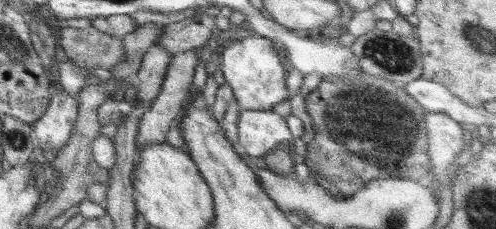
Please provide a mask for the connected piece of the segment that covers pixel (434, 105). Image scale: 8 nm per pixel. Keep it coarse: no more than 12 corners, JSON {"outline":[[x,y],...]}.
{"outline":[[419,77],[405,92],[428,112],[473,122],[475,107],[441,83]]}

